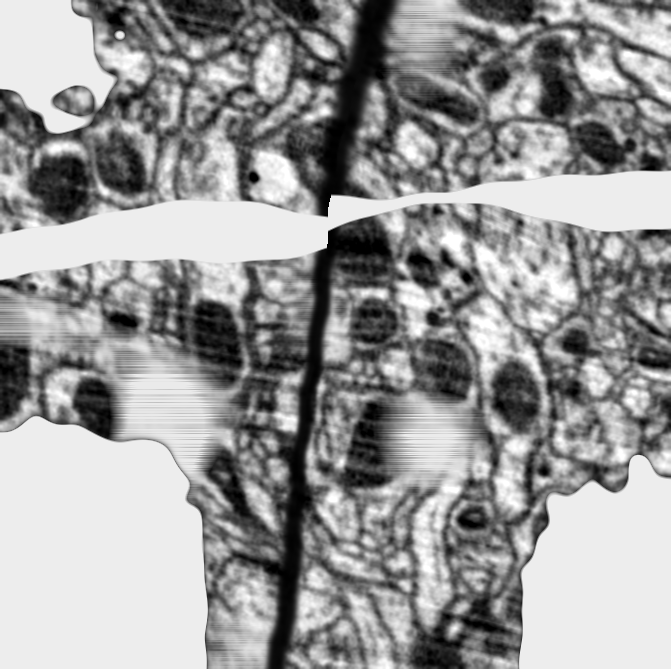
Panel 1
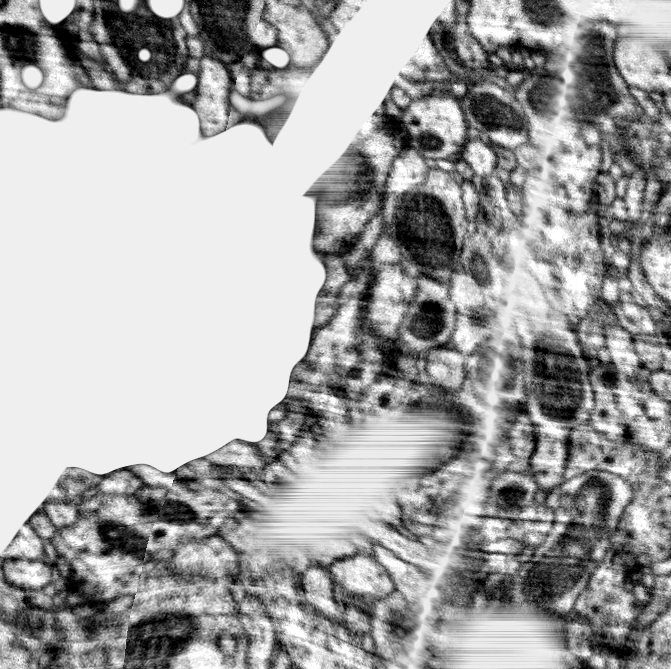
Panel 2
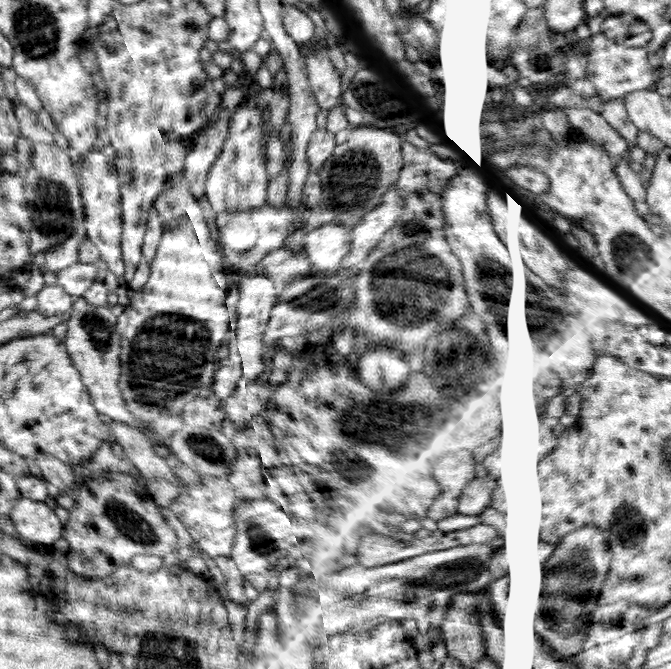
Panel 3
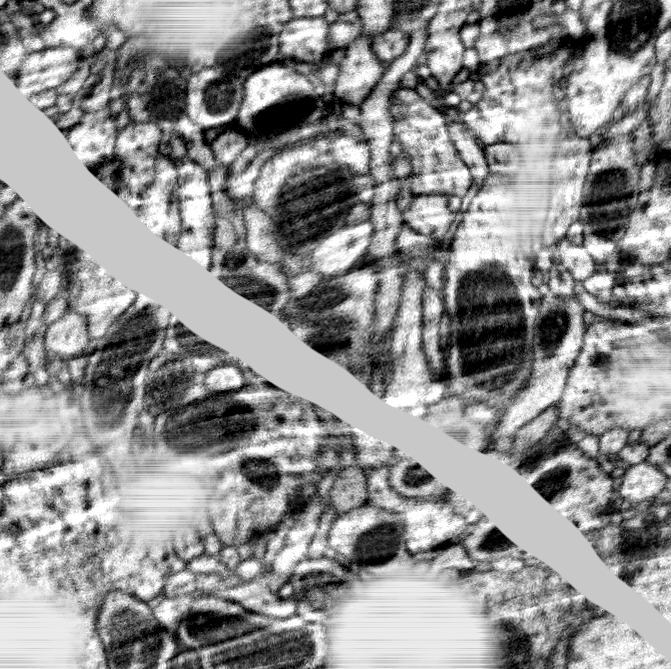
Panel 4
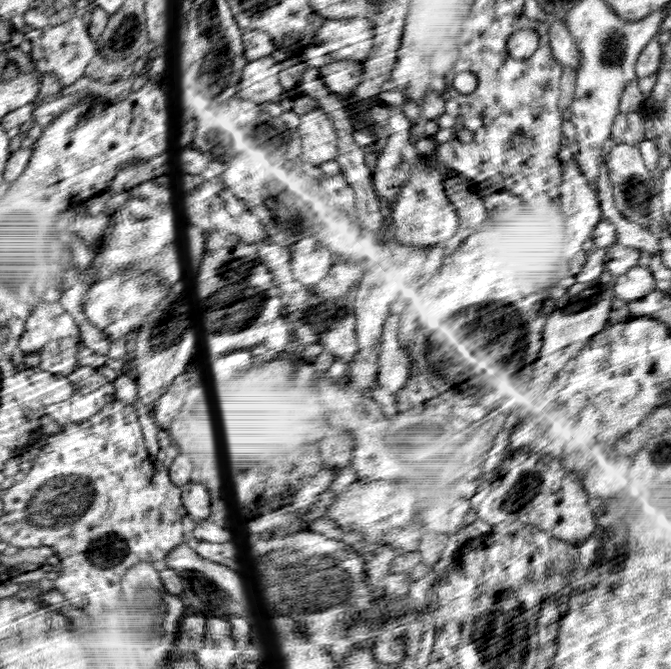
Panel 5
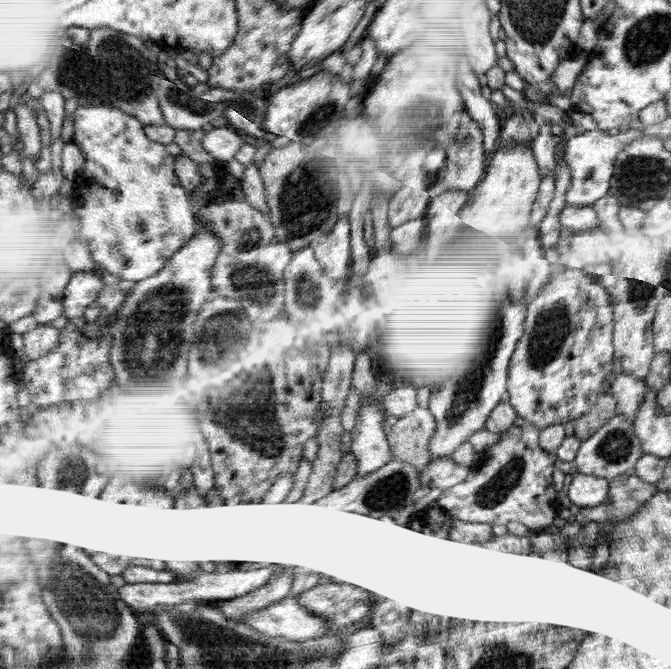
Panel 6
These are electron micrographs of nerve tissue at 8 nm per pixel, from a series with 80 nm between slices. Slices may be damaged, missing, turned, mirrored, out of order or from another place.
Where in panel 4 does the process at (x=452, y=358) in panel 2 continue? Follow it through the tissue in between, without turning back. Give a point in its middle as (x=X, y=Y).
(x=225, y=377)

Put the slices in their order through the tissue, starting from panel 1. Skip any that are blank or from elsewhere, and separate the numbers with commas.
1, 2, 6, 4, 3, 5

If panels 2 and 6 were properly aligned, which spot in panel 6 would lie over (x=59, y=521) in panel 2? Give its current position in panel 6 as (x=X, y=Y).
(x=555, y=443)

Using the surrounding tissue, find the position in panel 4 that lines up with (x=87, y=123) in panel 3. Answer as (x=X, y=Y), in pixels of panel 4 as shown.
(x=581, y=113)

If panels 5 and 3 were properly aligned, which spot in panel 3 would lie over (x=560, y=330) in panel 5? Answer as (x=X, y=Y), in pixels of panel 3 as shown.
(x=100, y=346)

